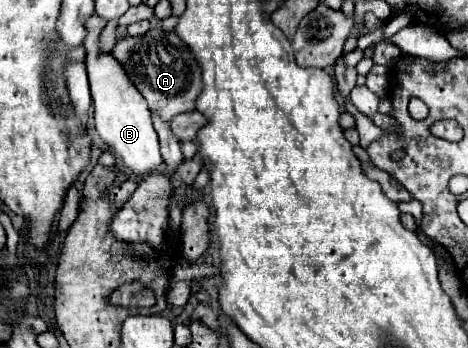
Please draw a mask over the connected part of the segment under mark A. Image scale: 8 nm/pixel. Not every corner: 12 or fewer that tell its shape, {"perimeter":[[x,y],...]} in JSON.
{"perimeter":[[150,28],[112,56],[160,120],[194,110],[200,68],[174,32]]}

